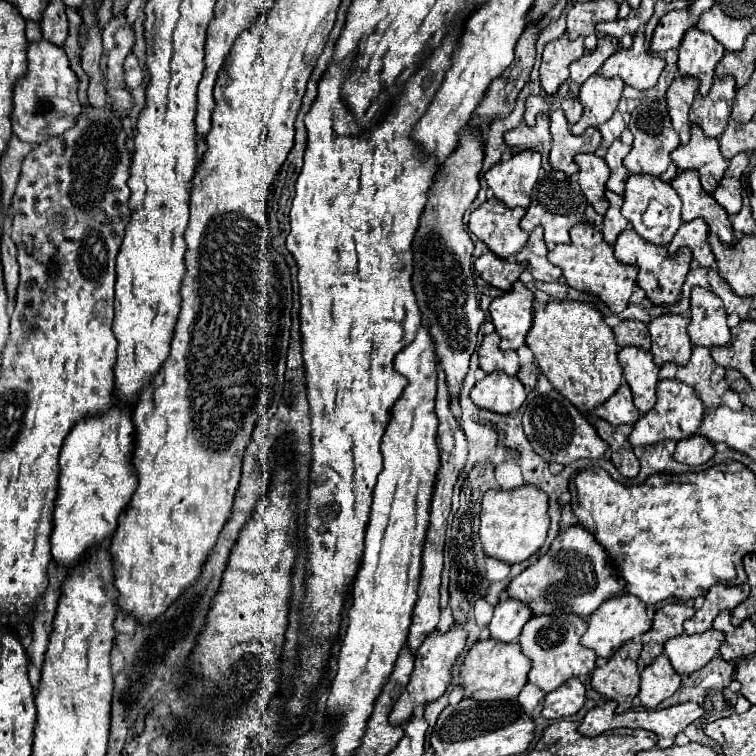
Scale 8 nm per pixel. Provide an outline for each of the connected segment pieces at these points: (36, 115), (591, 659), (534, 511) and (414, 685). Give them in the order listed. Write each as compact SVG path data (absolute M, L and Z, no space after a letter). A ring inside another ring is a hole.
M47 40L29 44L27 58L29 58L27 76L17 82L13 94L15 106L11 122L13 122L13 134L17 134L23 142L35 146L47 142L51 136L61 136L63 132L75 126L77 116L81 112L81 104L77 100L79 78L69 68L69 60L63 48L53 46Z
M559 614L559 616L533 616L519 636L521 652L531 658L533 666L529 672L529 682L539 686L543 692L551 692L559 688L565 680L573 676L585 676L595 668L595 652L583 648L579 644L579 638L585 634L585 620L571 616L571 614Z
M521 486L515 490L487 490L481 502L481 528L479 536L487 556L507 564L517 564L535 554L547 538L547 494L535 486Z
M453 624L447 632L433 630L423 640L421 648L415 654L415 670L405 688L405 694L399 696L399 700L395 702L395 706L391 710L391 724L405 724L413 716L417 706L437 700L447 690L447 684L451 682L451 666L453 666L455 658L461 654L461 650L465 648L465 640L467 640L467 632L461 624Z

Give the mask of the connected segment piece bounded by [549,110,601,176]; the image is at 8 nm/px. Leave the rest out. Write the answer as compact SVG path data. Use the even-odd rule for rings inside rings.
M561 110L551 112L551 134L553 134L553 146L549 154L549 162L555 170L565 172L571 176L577 172L577 164L573 162L573 156L579 152L595 152L595 148L601 144L601 134L595 128L585 130L581 136L573 136L567 124L567 118Z

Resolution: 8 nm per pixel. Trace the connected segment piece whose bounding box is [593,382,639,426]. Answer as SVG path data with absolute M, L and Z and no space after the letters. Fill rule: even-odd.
M625 382L619 386L619 390L607 402L597 406L593 410L593 414L597 418L607 420L611 426L621 426L621 424L633 426L639 418L639 410L631 398L631 388Z

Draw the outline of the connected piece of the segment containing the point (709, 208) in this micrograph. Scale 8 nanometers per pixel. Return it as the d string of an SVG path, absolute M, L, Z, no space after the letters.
M685 170L677 178L671 180L671 186L683 200L683 222L691 222L695 218L703 218L709 224L709 230L719 236L725 244L733 242L733 226L729 214L715 202L715 198L701 188L699 172Z

